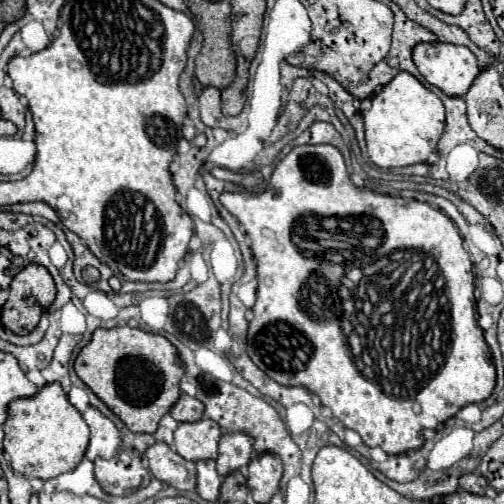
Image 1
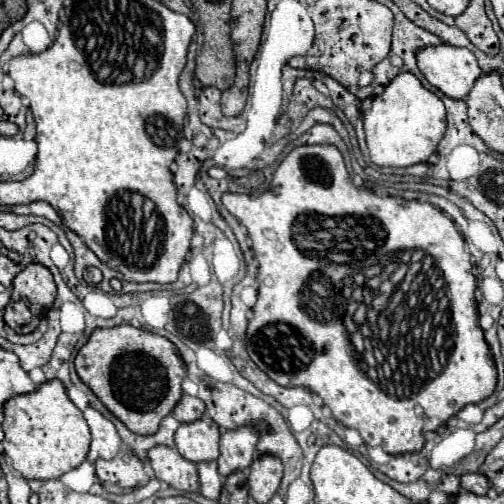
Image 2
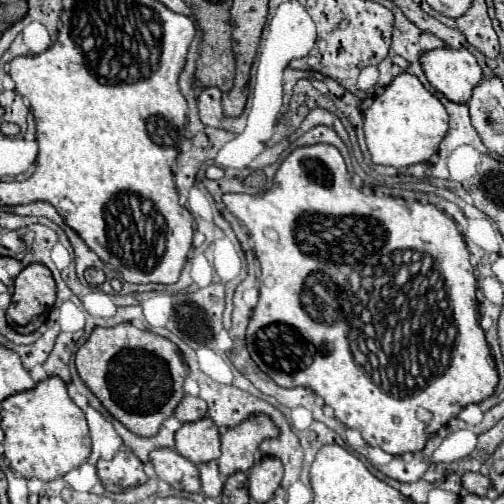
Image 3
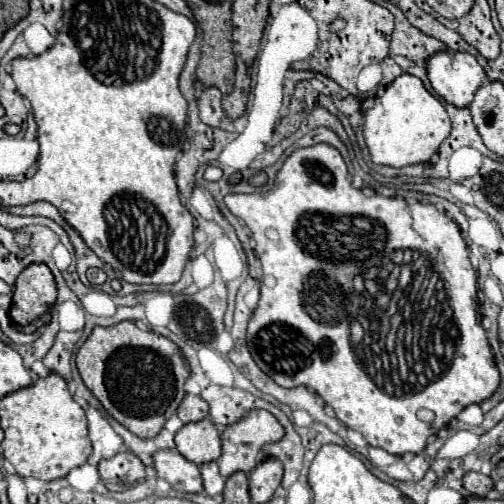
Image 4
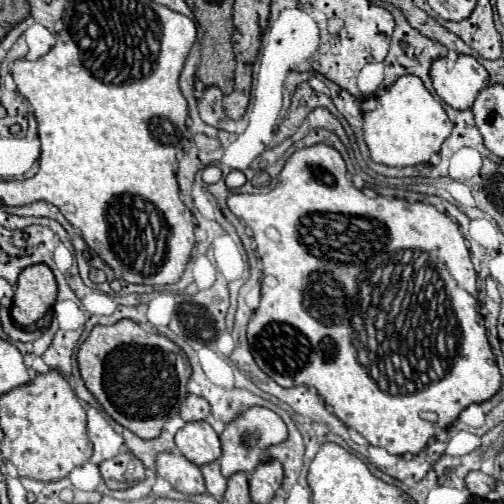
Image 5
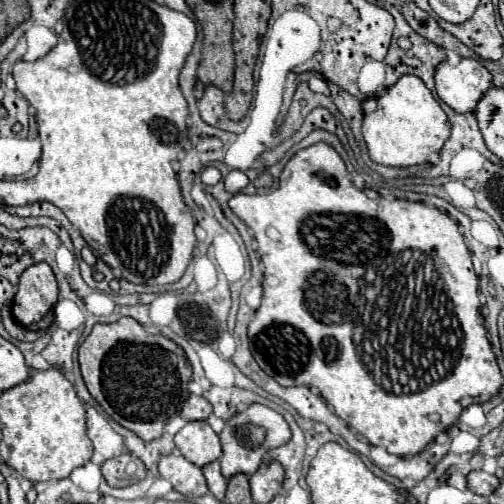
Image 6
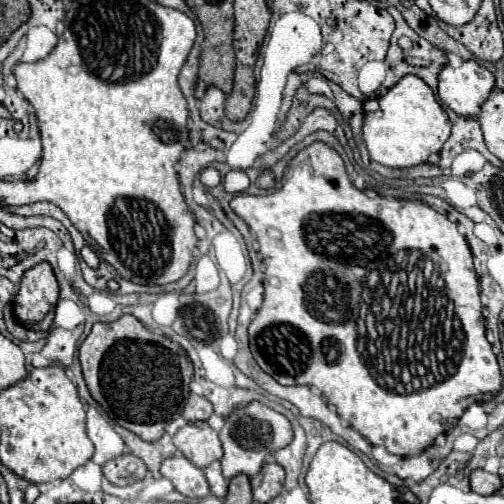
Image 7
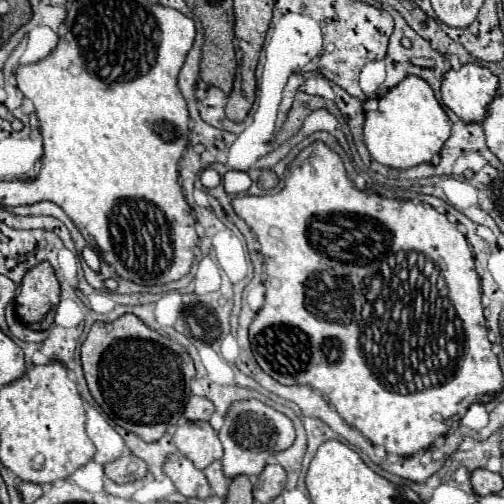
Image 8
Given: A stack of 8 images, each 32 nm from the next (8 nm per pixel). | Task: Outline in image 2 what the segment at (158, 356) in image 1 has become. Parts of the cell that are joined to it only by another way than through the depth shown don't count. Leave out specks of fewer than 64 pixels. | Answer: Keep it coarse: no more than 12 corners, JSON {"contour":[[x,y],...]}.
{"contour":[[96,328],[76,372],[134,434],[156,434],[186,364],[164,336]]}

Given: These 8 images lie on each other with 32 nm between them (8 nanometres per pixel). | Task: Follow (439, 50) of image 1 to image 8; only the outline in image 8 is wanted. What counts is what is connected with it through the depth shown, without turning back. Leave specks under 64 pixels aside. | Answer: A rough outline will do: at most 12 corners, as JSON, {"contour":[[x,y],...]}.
{"contour":[[478,64],[448,70],[442,102],[482,122],[498,76]]}

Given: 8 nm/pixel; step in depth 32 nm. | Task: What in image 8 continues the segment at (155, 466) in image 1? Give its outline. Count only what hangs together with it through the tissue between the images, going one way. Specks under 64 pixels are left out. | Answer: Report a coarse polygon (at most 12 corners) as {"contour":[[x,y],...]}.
{"contour":[[178,456],[164,466],[186,498],[210,498],[202,470]]}

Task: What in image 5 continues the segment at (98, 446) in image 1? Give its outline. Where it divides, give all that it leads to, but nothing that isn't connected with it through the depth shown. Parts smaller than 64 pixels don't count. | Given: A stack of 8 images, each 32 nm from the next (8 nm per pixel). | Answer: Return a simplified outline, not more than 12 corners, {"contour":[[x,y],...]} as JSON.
{"contour":[[88,408],[92,464],[114,458],[122,436],[96,408]]}

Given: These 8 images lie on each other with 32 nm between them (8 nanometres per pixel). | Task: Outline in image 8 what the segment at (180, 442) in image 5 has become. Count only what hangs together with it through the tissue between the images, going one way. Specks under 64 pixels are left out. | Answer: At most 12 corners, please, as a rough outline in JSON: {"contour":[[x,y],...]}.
{"contour":[[208,422],[178,426],[174,444],[200,470],[222,458]]}

